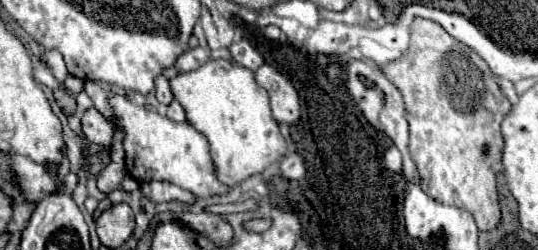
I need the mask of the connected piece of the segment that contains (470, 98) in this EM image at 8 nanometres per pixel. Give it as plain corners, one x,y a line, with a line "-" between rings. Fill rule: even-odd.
415,17
411,23
411,45
403,57
389,61
383,67
387,79
399,87
407,107
409,121
409,153
421,175
421,189
435,201
469,211
479,231
491,231
501,219
497,201
497,173
501,165
501,121
511,111
509,99
501,93
497,77
489,65
467,45
453,39
439,23
423,17

